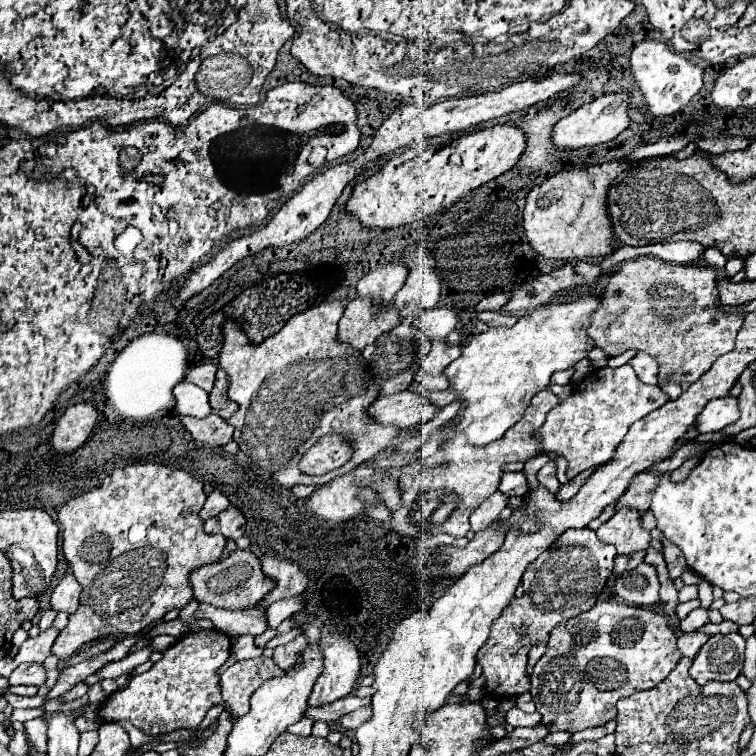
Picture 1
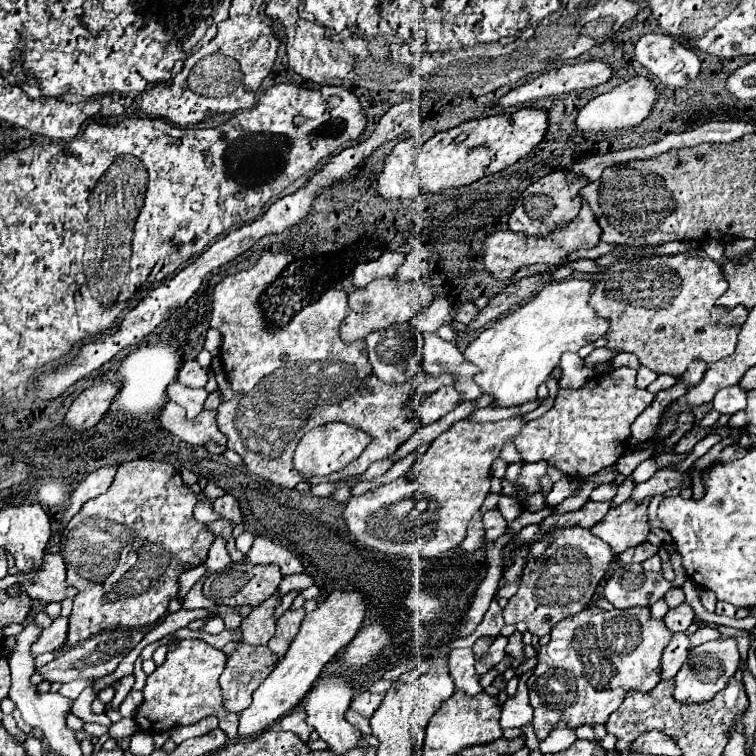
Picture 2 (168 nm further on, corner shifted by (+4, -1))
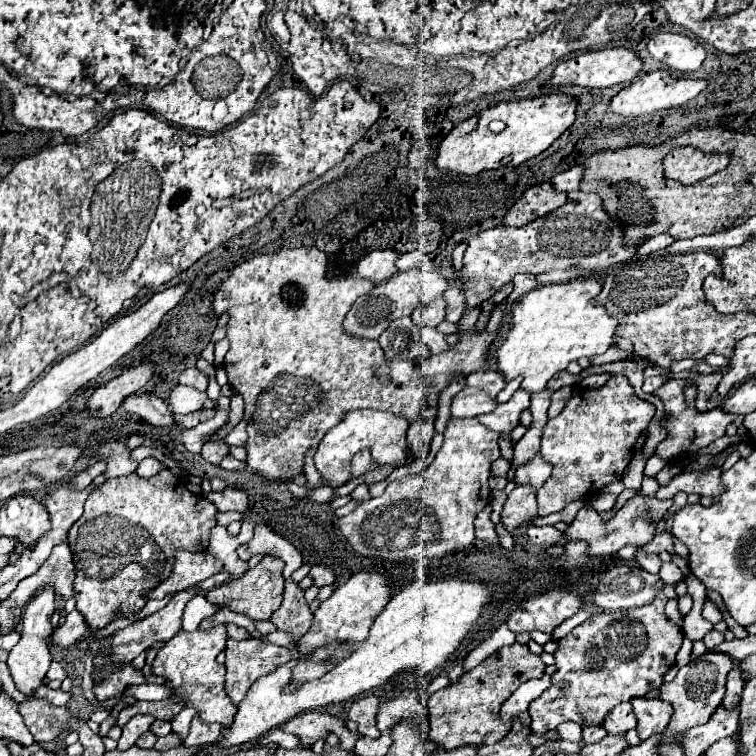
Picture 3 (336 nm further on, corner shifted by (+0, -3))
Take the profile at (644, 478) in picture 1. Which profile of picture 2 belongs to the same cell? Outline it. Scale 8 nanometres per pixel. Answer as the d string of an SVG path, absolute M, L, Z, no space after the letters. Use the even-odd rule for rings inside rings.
M662 469L662 471L656 471L646 483L636 485L632 499L642 503L650 495L662 495L670 489L686 489L686 487L688 487L688 475L686 473L676 471L676 469Z

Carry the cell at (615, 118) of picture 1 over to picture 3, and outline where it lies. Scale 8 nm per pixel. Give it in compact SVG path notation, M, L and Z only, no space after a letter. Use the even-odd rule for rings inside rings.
M654 71L648 75L642 75L632 85L616 93L608 103L608 113L622 115L622 117L638 117L638 115L652 115L656 111L664 111L670 107L684 105L686 101L694 99L708 83L700 79L686 79L678 75L670 75L670 71Z

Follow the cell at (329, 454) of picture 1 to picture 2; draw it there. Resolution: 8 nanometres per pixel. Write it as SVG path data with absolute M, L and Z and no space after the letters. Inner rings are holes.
M340 421L326 423L322 427L308 431L300 439L298 449L294 453L294 467L306 477L310 477L310 475L330 475L330 473L346 467L350 461L354 461L366 449L368 443L372 443L372 435L364 433L362 429L354 429L354 427L340 423Z

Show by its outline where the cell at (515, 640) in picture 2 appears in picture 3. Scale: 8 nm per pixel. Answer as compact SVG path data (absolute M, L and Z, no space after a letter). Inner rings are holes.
M514 643L510 647L500 647L490 657L486 657L472 671L462 673L458 683L436 691L430 701L430 733L428 739L442 749L456 749L464 745L488 745L500 741L512 727L512 723L502 723L498 711L500 705L510 697L520 683L542 677L544 663L538 655L530 653L528 645Z

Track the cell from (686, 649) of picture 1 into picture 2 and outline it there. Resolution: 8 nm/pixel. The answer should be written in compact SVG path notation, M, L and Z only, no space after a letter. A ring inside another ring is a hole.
M702 627L702 629L698 629L692 637L690 637L690 647L698 647L698 645L702 645L702 643L708 643L708 641L714 641L714 639L720 639L720 633L716 631L716 629L712 629L712 627Z

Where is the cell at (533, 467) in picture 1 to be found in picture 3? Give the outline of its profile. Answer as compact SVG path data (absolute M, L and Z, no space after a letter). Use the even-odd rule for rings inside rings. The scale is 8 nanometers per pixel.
M518 389L508 403L498 403L494 411L490 411L488 415L478 415L476 419L488 429L494 429L496 433L510 435L512 429L520 423L518 421L520 413L528 409L528 405L530 405L530 395Z

